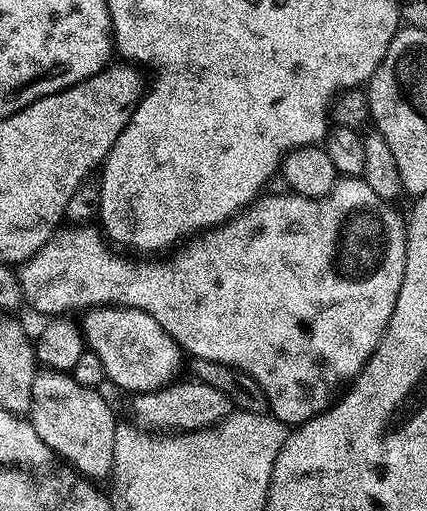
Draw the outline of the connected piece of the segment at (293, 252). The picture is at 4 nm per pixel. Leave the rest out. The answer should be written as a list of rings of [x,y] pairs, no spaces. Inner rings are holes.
[[[343,177],[336,180],[334,188],[326,197],[301,197],[290,191],[282,192],[276,197],[260,196],[242,213],[212,231],[204,232],[201,239],[184,244],[172,261],[161,261],[157,265],[126,265],[125,262],[110,257],[107,254],[108,246],[100,230],[95,227],[69,227],[64,230],[65,233],[56,232],[55,236],[45,243],[45,247],[38,249],[18,270],[23,301],[31,304],[39,313],[51,313],[47,315],[67,315],[70,309],[82,310],[94,306],[131,306],[133,309],[143,309],[164,328],[184,354],[189,353],[192,358],[200,357],[227,364],[230,368],[239,369],[251,376],[267,397],[270,416],[288,427],[304,425],[309,419],[324,413],[328,407],[335,404],[341,391],[346,390],[355,376],[363,370],[363,364],[373,355],[377,343],[381,343],[383,332],[386,331],[389,319],[393,315],[397,295],[401,291],[401,279],[405,275],[407,230],[404,218],[386,213],[383,210],[386,209],[385,203],[377,195],[373,195],[373,187],[369,187],[369,183],[365,183],[362,177]]]

